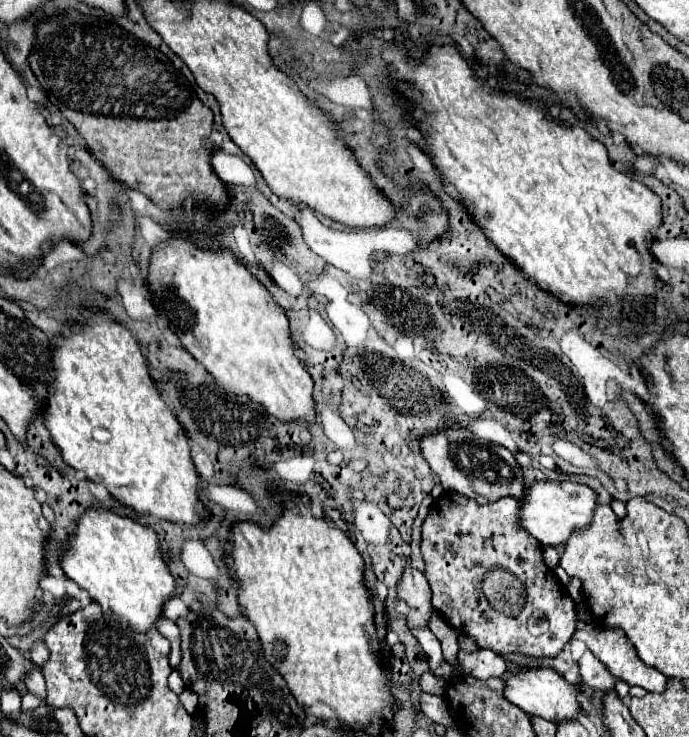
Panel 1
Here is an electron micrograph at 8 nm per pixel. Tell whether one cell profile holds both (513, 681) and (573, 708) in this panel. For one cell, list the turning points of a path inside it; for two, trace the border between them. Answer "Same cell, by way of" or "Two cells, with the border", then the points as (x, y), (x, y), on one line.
Same cell, by way of (539, 689), (563, 700)

